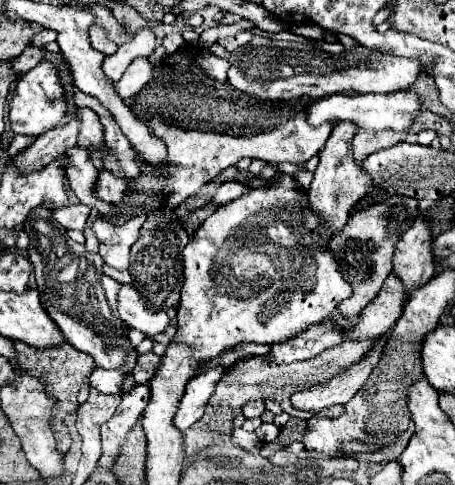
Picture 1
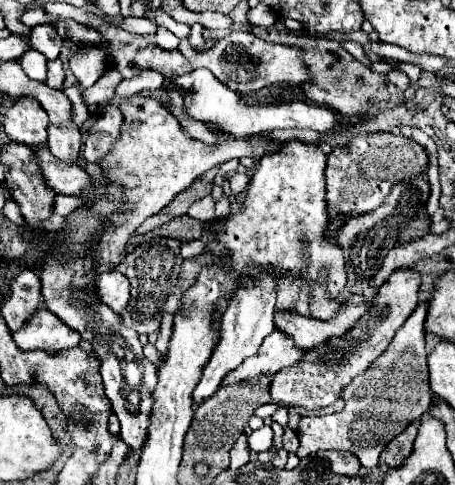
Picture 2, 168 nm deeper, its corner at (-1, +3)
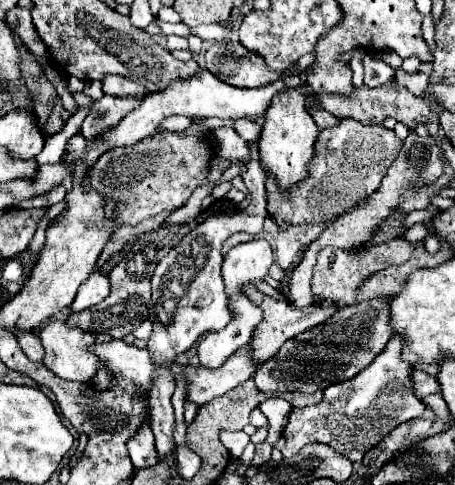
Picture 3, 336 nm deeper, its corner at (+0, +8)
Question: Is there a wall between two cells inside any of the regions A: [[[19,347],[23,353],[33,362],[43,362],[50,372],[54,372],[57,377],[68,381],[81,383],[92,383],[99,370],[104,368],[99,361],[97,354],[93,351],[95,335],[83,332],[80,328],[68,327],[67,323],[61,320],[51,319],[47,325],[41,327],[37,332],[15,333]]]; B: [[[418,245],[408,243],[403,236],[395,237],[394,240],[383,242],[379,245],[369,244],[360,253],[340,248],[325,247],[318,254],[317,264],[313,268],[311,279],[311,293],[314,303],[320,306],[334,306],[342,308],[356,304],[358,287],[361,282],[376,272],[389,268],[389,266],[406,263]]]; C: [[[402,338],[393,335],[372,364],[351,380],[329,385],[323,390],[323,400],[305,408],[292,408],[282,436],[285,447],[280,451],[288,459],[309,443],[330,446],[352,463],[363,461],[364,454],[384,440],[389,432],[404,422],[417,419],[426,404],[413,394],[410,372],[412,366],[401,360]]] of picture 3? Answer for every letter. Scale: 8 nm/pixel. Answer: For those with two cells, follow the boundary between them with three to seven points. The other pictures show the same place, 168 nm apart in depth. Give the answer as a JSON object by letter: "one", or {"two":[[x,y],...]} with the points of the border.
{"A":{"two":[[37,332],[44,348],[42,361]]},"B":"one","C":"one"}

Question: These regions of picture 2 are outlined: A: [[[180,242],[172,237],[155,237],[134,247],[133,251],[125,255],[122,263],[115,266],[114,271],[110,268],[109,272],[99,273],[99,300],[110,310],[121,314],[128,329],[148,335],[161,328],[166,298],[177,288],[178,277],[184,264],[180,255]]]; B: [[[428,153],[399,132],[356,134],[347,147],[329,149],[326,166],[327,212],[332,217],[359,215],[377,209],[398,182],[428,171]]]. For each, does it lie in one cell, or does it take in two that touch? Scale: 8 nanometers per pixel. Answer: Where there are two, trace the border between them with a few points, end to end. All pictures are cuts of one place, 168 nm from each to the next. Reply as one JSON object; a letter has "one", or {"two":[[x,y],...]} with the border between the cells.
{"A":{"two":[[115,270],[118,270],[127,278],[130,286],[130,299],[125,311],[121,314]]},"B":"one"}

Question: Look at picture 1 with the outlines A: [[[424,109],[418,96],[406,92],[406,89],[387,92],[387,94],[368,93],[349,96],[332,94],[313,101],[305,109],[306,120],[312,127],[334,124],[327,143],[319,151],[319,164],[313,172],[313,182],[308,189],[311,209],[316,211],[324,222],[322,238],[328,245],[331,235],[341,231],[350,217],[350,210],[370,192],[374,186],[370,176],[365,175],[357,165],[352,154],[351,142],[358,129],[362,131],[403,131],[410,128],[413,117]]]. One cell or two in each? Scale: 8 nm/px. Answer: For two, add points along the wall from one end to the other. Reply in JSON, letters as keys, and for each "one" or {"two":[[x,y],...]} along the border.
{"A":{"two":[[334,125],[339,122],[352,122],[357,129]]}}

